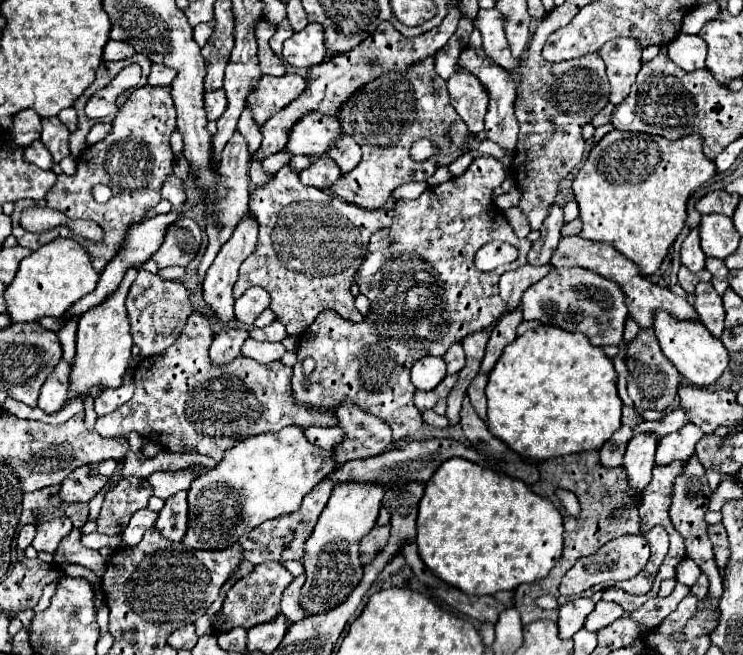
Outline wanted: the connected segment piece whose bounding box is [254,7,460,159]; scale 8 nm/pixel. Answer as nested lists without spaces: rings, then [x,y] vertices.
[[[450,7],[450,13],[446,15],[440,27],[432,29],[430,33],[422,33],[414,39],[400,35],[396,29],[392,29],[392,25],[386,25],[386,21],[382,21],[382,25],[378,25],[378,29],[354,49],[346,53],[338,53],[330,57],[328,61],[310,67],[308,77],[306,77],[306,91],[288,107],[284,107],[280,113],[276,113],[270,121],[266,121],[266,125],[262,127],[262,147],[258,149],[254,159],[262,159],[278,151],[284,151],[288,145],[290,125],[296,125],[306,113],[320,111],[326,117],[336,117],[338,109],[342,109],[342,105],[354,95],[354,91],[362,89],[362,85],[370,83],[374,77],[380,77],[382,73],[388,73],[388,71],[406,73],[406,69],[414,65],[414,61],[422,61],[422,57],[432,57],[434,53],[438,53],[454,35],[458,21],[460,21],[460,9]]]

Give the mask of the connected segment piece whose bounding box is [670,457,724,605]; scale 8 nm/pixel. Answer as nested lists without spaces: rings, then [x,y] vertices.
[[[692,457],[686,467],[684,467],[684,473],[676,479],[676,485],[674,485],[674,493],[672,493],[672,507],[670,507],[670,519],[674,523],[674,529],[684,537],[686,541],[686,555],[690,559],[696,561],[696,565],[710,577],[710,593],[708,597],[712,599],[714,605],[718,605],[720,601],[720,595],[722,595],[722,577],[720,577],[720,571],[716,567],[716,561],[714,561],[714,553],[712,553],[712,545],[710,545],[710,537],[706,533],[708,525],[704,521],[704,515],[708,511],[708,499],[710,499],[712,491],[708,487],[708,481],[706,481],[706,471],[702,469],[700,461],[696,457]]]

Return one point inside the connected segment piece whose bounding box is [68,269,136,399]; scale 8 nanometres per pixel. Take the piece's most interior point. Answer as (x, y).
(103, 342)

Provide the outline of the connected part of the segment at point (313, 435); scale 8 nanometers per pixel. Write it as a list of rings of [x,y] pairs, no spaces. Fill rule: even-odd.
[[[308,427],[306,437],[308,437],[310,443],[314,443],[318,447],[332,449],[334,443],[342,443],[346,439],[346,433],[340,427],[332,427],[332,429],[328,429],[328,427]]]

